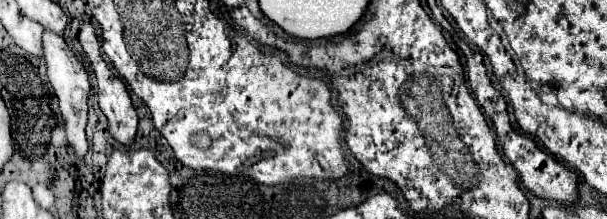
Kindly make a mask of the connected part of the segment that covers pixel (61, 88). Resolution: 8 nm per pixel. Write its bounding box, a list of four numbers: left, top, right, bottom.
[44,30,90,160]

